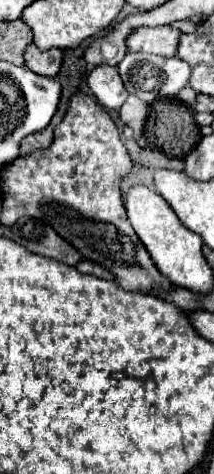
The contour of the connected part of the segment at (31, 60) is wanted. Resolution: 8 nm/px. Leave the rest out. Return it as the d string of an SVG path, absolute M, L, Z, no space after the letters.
M29 43L23 51L25 65L43 77L55 77L59 67L61 67L61 49L49 49L49 51L39 51L35 43Z

